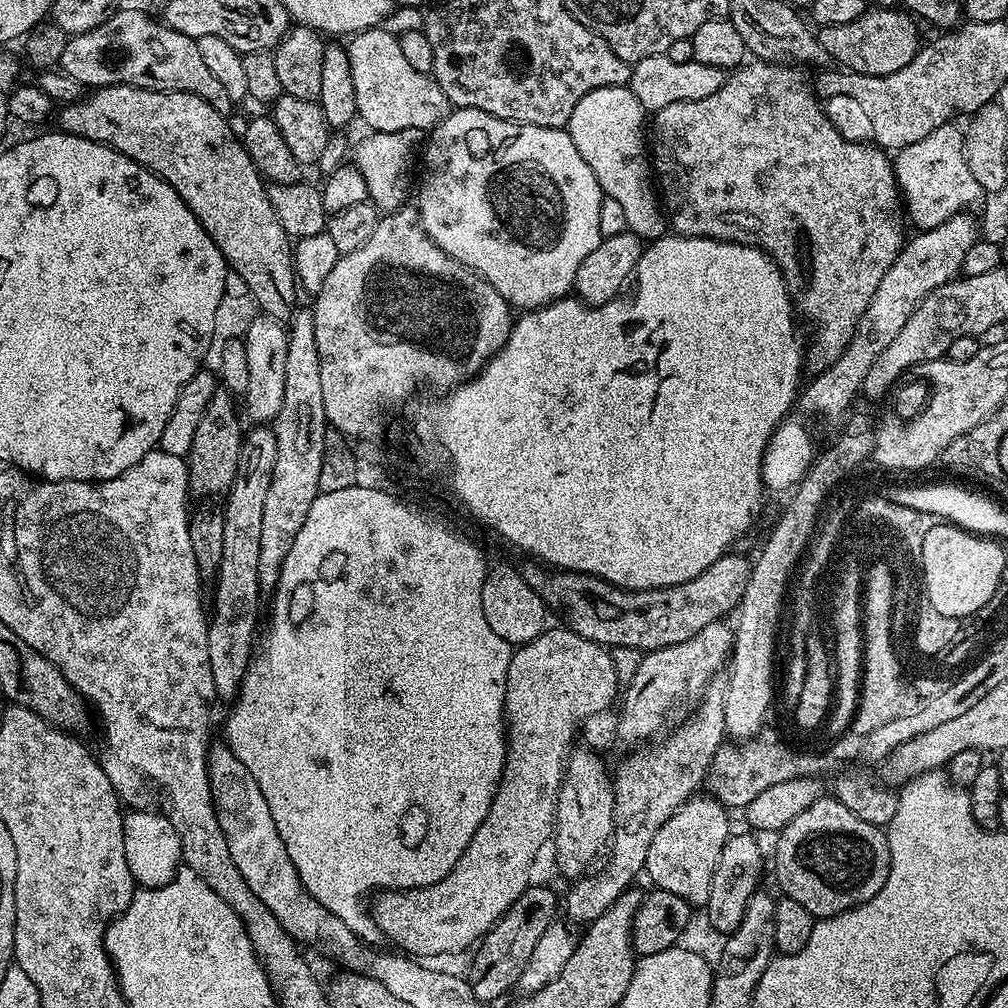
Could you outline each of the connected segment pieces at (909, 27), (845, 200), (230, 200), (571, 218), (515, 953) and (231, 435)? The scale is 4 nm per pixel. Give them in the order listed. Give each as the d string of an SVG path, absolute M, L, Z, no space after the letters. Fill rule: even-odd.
M869 7L854 22L846 22L846 26L826 26L819 29L818 39L822 50L826 50L829 61L837 60L841 69L885 76L902 70L902 66L916 57L922 47L920 32L916 29L917 21L907 11L899 7ZM900 11L900 12L899 12Z
M748 62L735 69L725 79L723 86L710 94L710 98L698 98L694 102L670 102L670 106L662 106L662 110L655 112L650 120L650 163L658 181L658 192L666 209L666 219L675 235L708 236L712 240L761 248L779 266L795 315L803 323L805 320L812 331L812 341L807 341L806 344L806 364L817 374L829 369L846 350L847 344L856 334L863 312L870 306L874 292L878 290L882 276L890 269L904 247L906 235L904 236L903 230L896 225L894 218L896 206L902 202L902 193L896 182L893 157L885 149L871 143L859 144L856 140L847 140L824 113L825 105L812 91L809 81L804 81L804 72L805 69L800 66Z
M112 84L109 88L89 91L73 104L63 105L59 112L59 131L110 146L126 154L126 158L149 168L154 175L169 184L178 198L182 198L182 202L190 206L194 218L198 218L206 234L210 234L210 238L224 255L225 264L240 275L242 282L246 282L248 296L256 299L256 304L260 307L257 309L263 315L272 316L281 322L291 320L298 304L294 244L274 212L264 177L244 149L244 141L237 129L235 132L228 125L229 117L225 113L214 110L210 102L189 92L159 92L135 88L129 84Z
M456 108L449 111L442 123L427 133L424 148L424 169L418 172L418 188L420 184L420 204L418 211L420 221L430 234L430 238L445 252L450 254L462 266L477 272L513 309L531 310L533 308L544 308L553 304L555 300L565 299L573 291L578 274L578 266L587 258L594 246L598 246L602 239L598 230L598 206L602 206L605 195L600 191L598 178L594 178L594 170L586 166L582 154L578 154L578 146L568 136L567 131L562 128L543 128L542 126L530 126L529 124L515 124L512 120L503 120L497 116L486 114L477 108Z
M539 882L529 886L513 902L512 909L482 937L475 949L477 952L472 960L470 983L479 1000L495 1002L499 996L506 995L511 988L519 985L522 970L526 970L526 962L530 962L530 954L534 954L534 946L538 946L538 938L546 934L546 926L556 919L556 896Z
M218 390L214 398L210 398L210 406L206 406L206 414L202 414L202 422L198 422L198 431L194 434L194 446L186 457L188 487L193 497L227 493L228 487L234 482L245 433L245 429L240 428L239 418L236 417L235 402L237 404L231 392Z

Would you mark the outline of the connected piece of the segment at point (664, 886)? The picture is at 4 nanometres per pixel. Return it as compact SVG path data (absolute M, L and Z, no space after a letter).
M707 794L697 795L685 802L666 821L662 830L654 834L654 842L650 842L650 854L646 854L644 872L653 880L653 885L670 894L678 894L678 898L686 898L693 909L703 909L710 898L714 866L718 866L722 846L730 835L728 816L729 809Z

